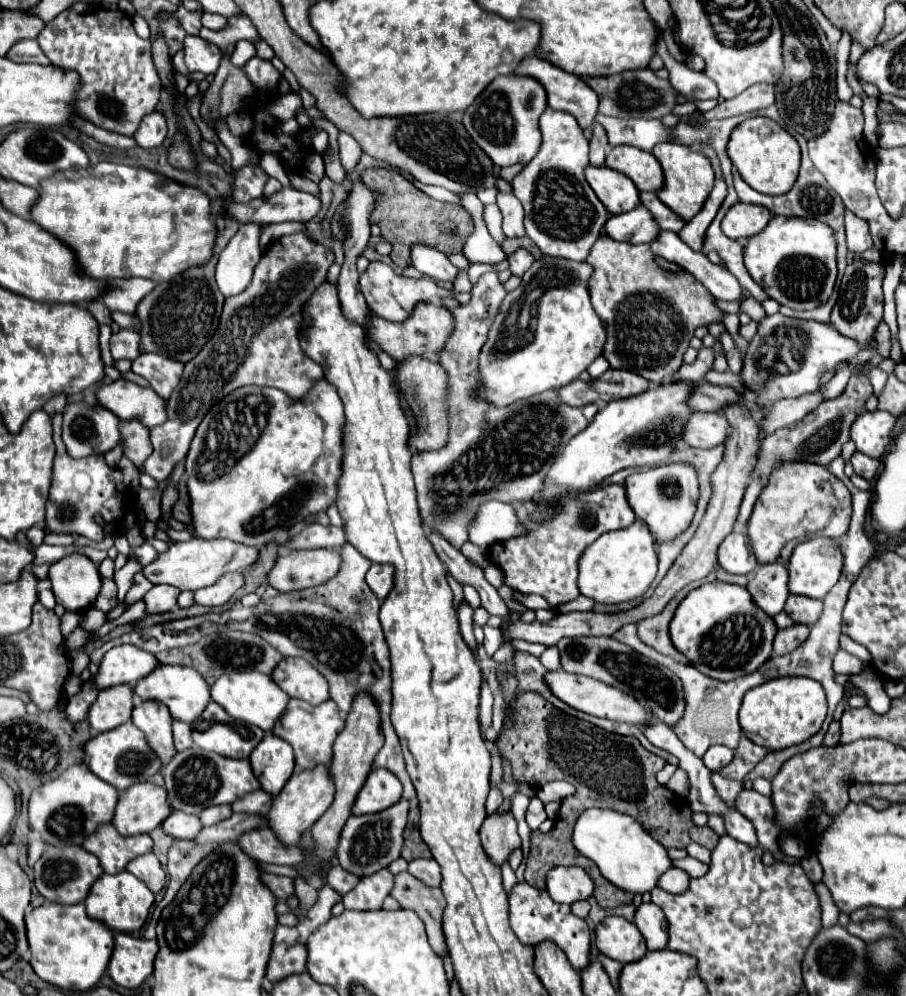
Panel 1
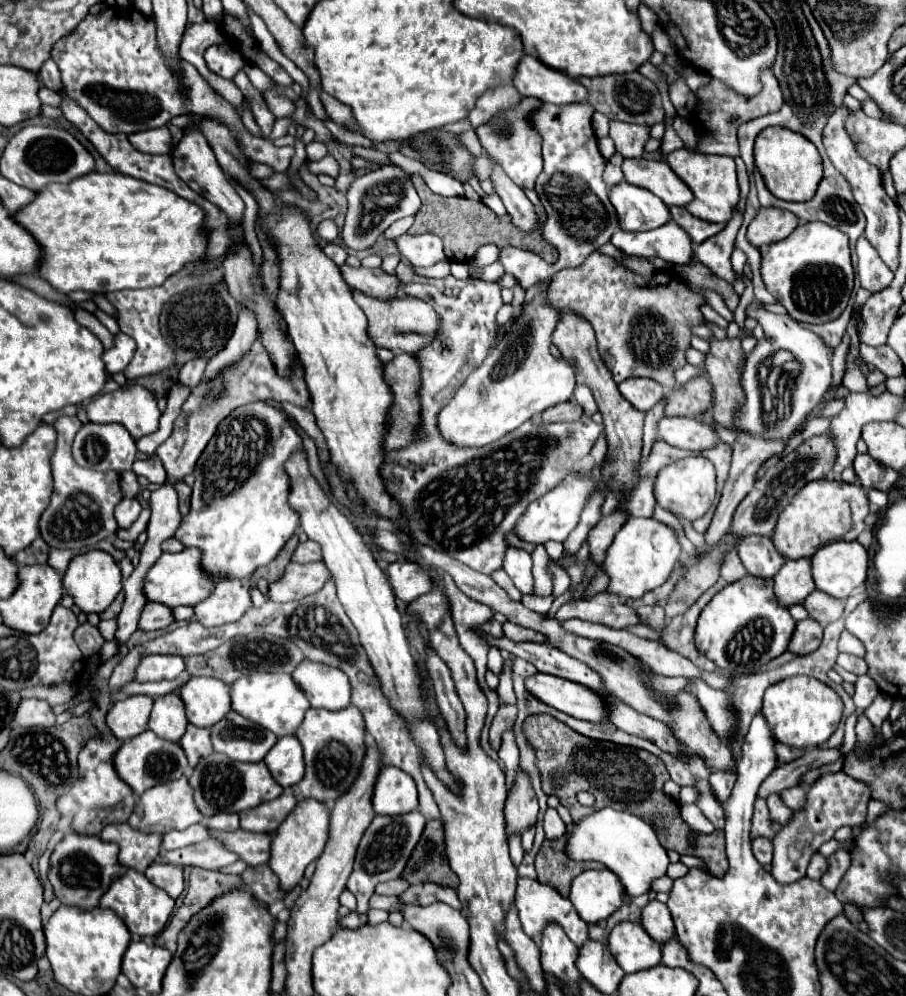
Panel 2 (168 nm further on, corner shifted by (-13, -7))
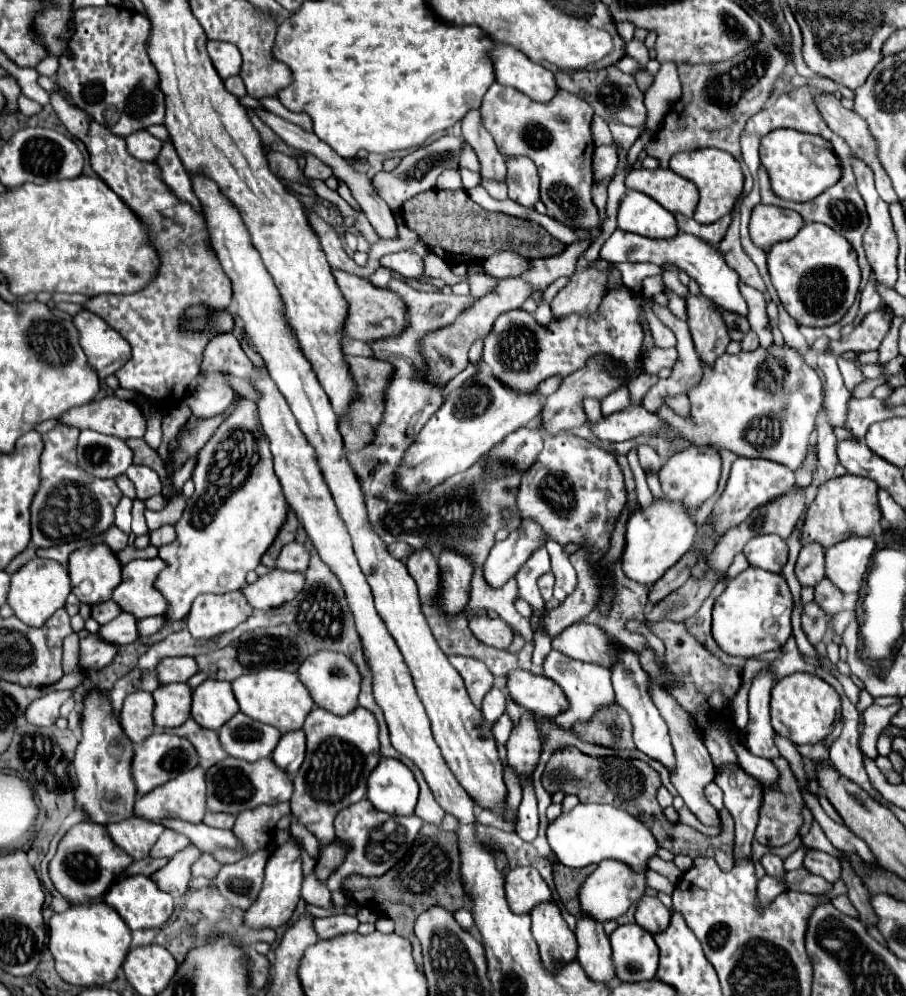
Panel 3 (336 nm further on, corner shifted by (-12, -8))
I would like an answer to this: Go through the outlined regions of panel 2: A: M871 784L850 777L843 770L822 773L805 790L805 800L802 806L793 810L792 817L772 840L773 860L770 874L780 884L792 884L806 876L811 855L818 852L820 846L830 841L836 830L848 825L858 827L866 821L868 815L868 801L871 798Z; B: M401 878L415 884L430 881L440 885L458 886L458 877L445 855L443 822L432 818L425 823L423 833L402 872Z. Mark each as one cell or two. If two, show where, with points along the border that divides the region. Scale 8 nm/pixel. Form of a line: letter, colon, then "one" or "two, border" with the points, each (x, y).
A: one
B: one

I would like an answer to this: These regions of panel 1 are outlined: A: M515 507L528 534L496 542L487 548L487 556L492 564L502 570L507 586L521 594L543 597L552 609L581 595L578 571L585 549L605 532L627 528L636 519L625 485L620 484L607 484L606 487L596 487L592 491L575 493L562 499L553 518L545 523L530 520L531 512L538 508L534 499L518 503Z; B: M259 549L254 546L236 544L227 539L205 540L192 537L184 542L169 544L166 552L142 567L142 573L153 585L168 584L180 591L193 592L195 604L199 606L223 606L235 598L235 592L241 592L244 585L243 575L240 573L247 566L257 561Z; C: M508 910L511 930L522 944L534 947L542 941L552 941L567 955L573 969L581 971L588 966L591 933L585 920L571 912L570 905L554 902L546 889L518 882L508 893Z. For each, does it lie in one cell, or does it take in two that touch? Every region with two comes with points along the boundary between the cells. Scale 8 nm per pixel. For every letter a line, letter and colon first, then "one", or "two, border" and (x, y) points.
A: one
B: two, border (239, 573), (237, 571), (223, 573), (213, 583), (200, 587), (194, 593)
C: one

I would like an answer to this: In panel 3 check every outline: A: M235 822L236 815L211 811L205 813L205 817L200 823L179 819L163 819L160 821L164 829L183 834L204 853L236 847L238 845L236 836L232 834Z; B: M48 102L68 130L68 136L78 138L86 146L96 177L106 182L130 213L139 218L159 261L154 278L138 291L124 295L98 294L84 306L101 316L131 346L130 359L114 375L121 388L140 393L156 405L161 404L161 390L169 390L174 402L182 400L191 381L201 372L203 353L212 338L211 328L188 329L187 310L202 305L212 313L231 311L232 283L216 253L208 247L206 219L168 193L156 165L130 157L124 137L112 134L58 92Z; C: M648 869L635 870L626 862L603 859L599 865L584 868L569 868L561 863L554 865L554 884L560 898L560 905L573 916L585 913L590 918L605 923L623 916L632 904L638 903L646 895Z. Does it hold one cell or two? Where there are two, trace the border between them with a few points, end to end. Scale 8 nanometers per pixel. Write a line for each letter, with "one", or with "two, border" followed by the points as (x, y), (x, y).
A: two, border (201, 821), (213, 827), (231, 830)
B: one
C: two, border (596, 865), (579, 889), (580, 912)

